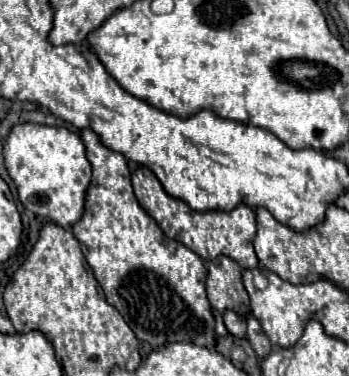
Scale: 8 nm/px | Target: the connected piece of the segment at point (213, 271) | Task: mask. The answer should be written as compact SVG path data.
M216 257L206 263L208 281L206 291L212 307L218 313L232 309L234 313L248 317L250 315L250 299L242 283L242 267L230 257Z

